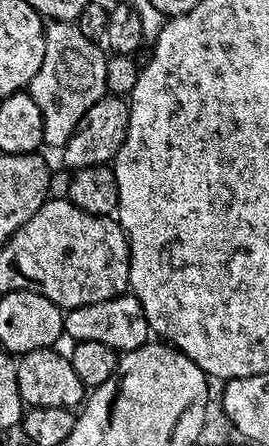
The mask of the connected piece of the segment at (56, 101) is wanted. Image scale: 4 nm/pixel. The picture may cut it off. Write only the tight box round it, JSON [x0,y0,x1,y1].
[28,22,107,148]

